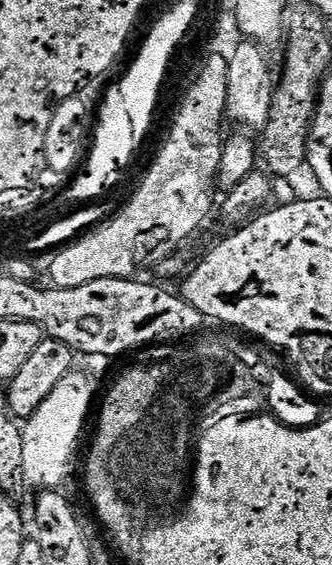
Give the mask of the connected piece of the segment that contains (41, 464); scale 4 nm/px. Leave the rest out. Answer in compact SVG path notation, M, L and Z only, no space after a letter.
M79 369L69 372L23 424L23 485L25 490L54 491L68 477L70 463L76 451L84 419L90 409L94 389L91 379Z

